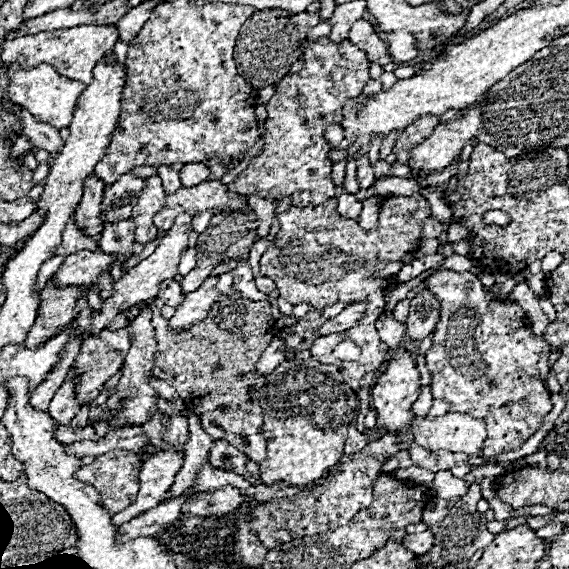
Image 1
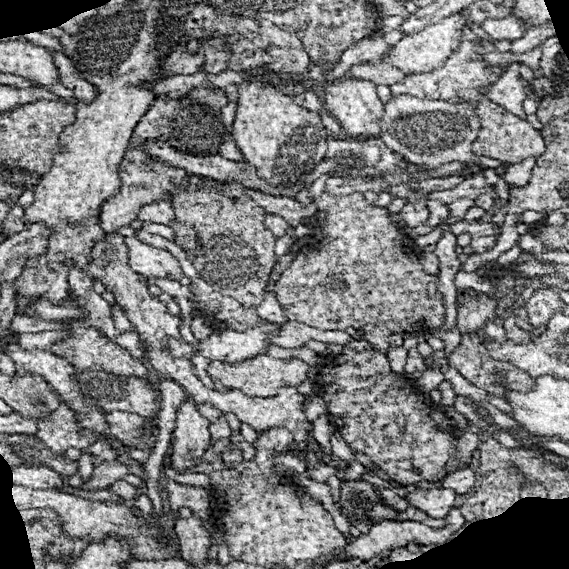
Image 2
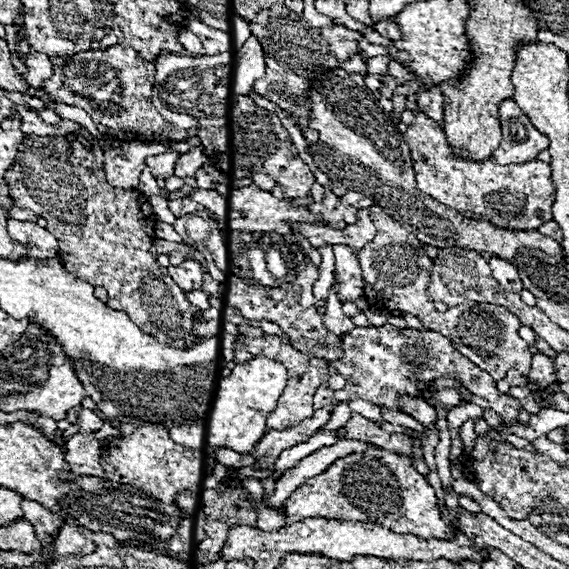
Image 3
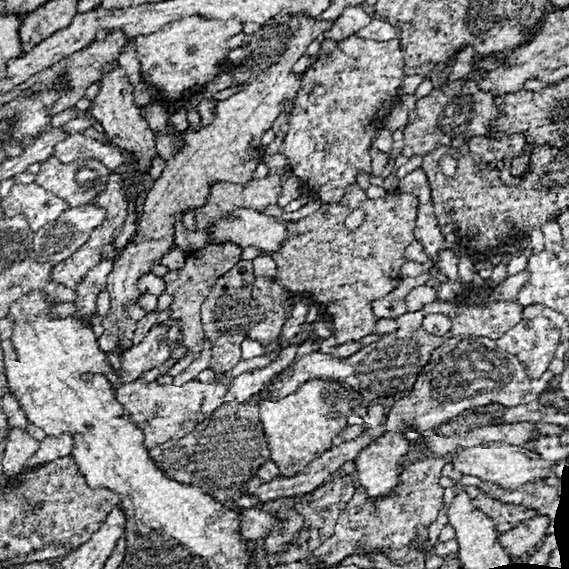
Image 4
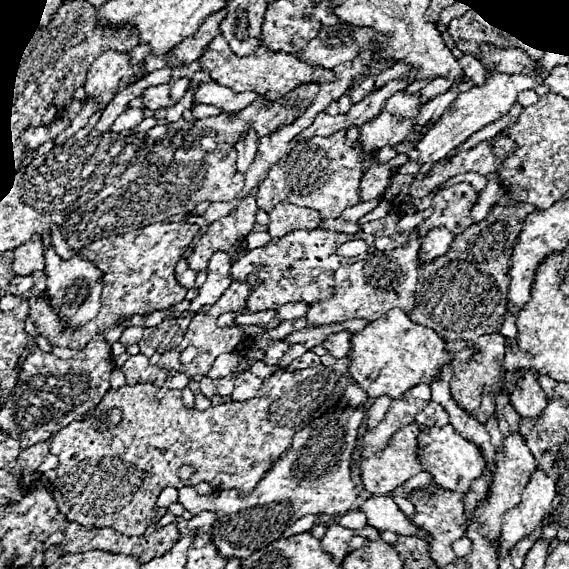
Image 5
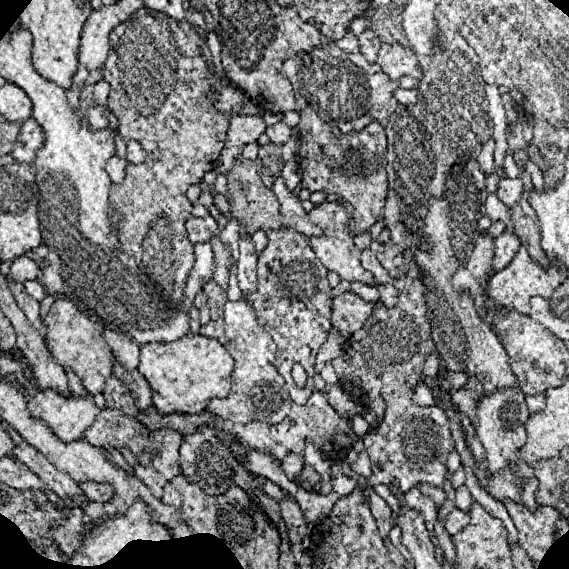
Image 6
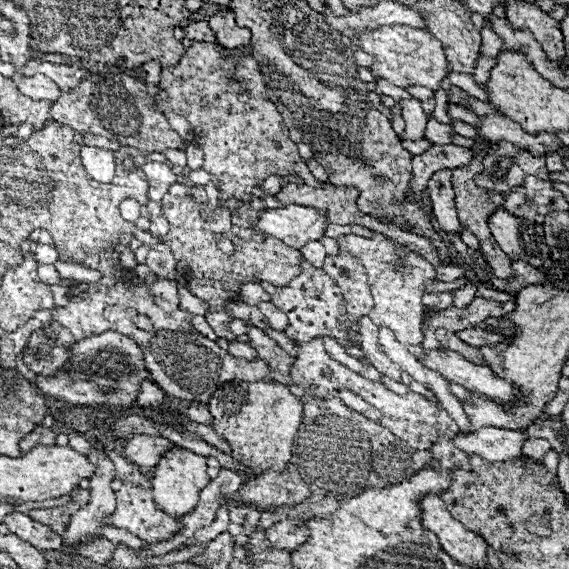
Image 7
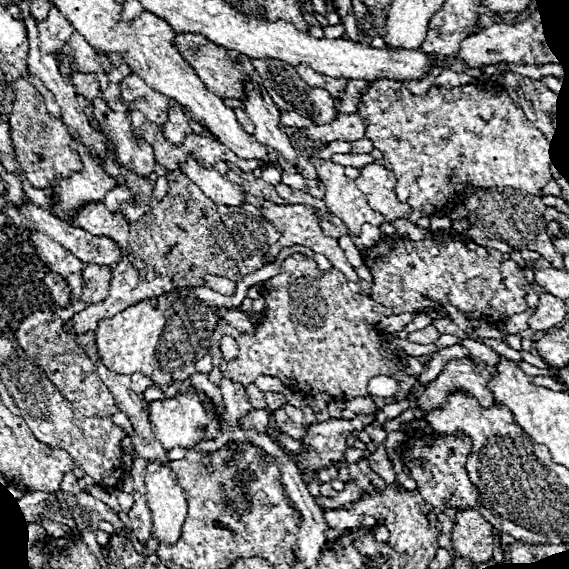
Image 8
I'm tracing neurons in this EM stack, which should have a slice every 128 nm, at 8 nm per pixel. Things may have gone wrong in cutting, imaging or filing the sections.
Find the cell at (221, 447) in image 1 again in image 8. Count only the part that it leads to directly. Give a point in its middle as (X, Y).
(95, 286)

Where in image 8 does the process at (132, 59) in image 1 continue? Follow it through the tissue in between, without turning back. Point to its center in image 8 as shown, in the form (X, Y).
(438, 144)

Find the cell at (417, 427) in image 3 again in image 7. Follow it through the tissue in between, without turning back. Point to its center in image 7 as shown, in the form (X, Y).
(355, 402)

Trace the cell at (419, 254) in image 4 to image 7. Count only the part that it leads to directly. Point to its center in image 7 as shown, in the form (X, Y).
(160, 260)

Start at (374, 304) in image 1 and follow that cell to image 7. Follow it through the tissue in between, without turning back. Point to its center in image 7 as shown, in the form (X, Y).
(215, 278)

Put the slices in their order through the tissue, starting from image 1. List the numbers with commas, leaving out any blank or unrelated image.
1, 8, 2, 4, 7, 5, 6, 3

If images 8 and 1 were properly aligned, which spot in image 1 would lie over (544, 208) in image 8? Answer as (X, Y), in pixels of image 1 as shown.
(268, 7)

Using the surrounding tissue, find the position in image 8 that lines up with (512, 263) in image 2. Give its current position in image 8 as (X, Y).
(399, 470)

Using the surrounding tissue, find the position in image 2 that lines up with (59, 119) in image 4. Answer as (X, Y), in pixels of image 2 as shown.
(129, 503)

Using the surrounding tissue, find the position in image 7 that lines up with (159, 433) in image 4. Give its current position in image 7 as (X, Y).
(402, 434)

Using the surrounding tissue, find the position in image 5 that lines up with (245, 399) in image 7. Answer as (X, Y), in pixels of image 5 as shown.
(377, 360)

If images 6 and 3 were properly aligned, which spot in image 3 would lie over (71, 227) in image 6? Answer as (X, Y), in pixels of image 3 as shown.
(93, 364)

